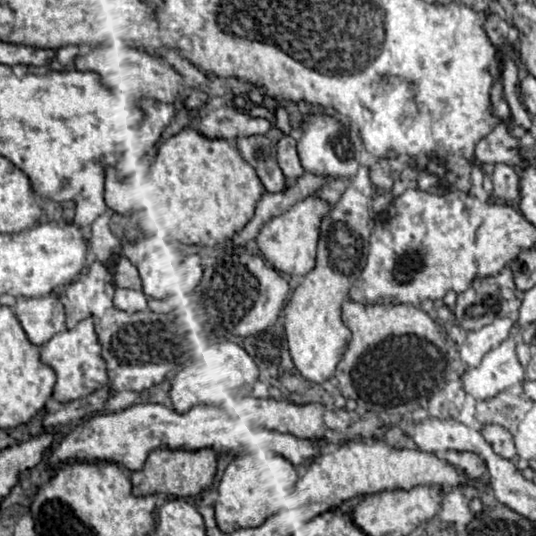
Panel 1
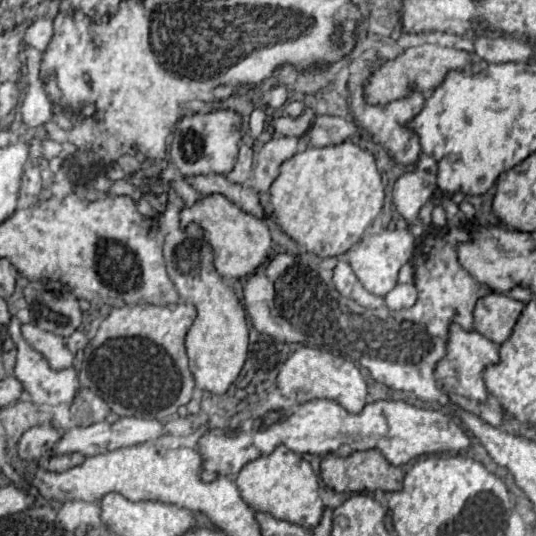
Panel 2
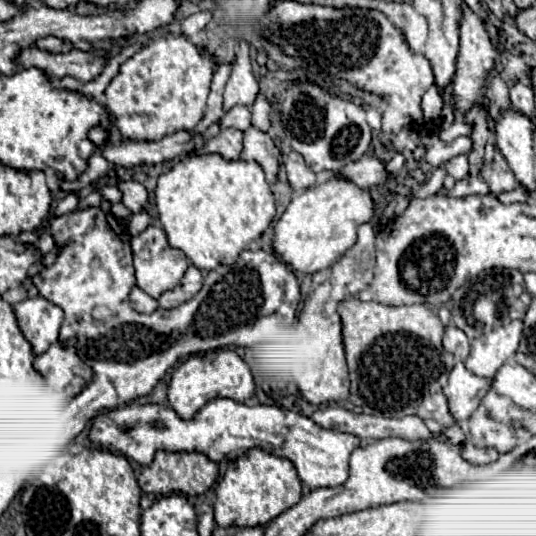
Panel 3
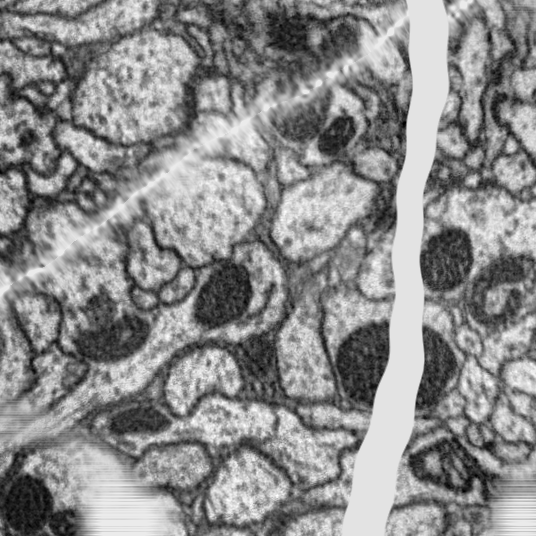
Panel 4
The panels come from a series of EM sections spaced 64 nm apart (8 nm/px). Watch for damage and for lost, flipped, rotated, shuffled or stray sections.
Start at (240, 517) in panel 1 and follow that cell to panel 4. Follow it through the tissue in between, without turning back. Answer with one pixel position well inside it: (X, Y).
(247, 489)

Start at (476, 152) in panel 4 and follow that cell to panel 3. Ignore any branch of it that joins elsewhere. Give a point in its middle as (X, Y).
(458, 167)

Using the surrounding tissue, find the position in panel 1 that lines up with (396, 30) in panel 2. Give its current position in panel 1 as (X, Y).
(137, 26)

